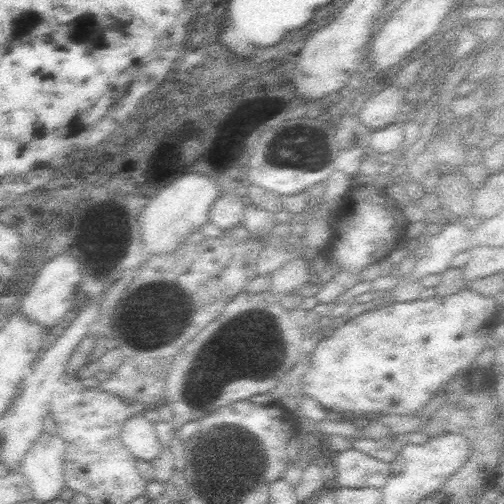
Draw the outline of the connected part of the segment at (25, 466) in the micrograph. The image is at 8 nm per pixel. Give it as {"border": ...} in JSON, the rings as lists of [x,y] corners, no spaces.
{"border":[[[42,432],[24,456],[20,470],[28,476],[38,502],[52,502],[64,490],[66,442],[58,434]]]}

